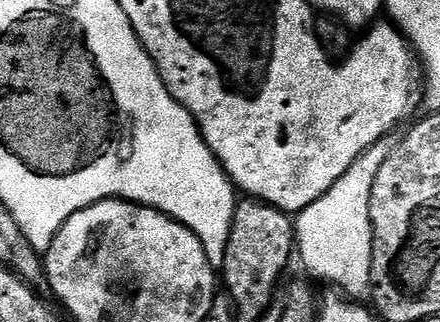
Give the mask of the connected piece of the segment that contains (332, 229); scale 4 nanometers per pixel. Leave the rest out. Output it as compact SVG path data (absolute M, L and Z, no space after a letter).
M386 143L374 144L324 196L317 198L297 216L297 256L319 280L334 286L351 298L368 295L371 286L371 219L369 218L369 194L373 190L373 178L381 170L389 148Z

